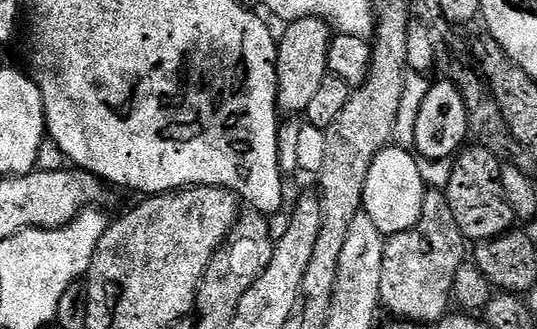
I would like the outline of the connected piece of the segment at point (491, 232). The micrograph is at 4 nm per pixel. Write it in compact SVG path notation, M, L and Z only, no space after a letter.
M468 146L451 161L451 166L446 195L450 210L454 210L454 222L458 222L464 237L472 242L483 242L513 231L514 213L502 190L502 165L494 158L494 154L479 146Z

